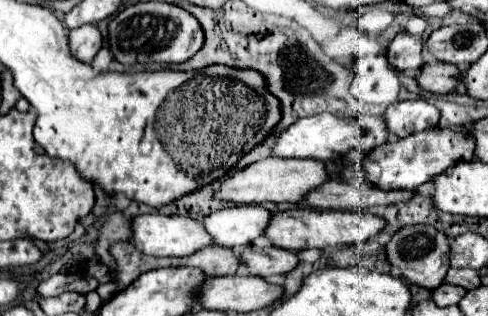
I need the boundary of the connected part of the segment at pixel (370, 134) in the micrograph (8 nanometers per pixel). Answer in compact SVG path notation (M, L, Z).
M319 113L319 115L297 119L293 125L283 129L275 137L275 145L273 145L271 153L277 157L283 157L283 159L319 159L319 161L325 161L325 159L343 155L349 149L371 151L373 147L385 143L387 137L389 137L389 133L385 131L383 117L361 115L355 119L343 119L343 117L335 117L331 113Z

